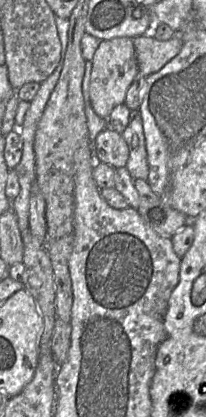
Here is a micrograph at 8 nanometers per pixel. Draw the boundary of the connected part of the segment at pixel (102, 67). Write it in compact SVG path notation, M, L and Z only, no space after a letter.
M118 37L101 41L92 62L89 84L91 105L99 117L107 120L116 106L125 103L127 91L139 72L133 39Z

